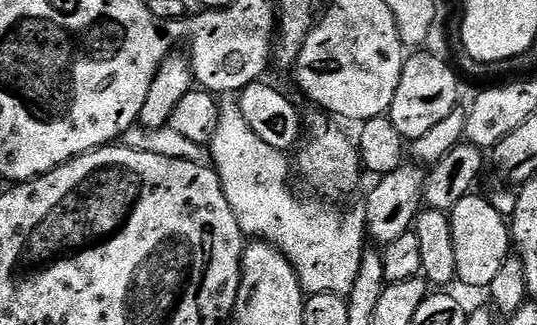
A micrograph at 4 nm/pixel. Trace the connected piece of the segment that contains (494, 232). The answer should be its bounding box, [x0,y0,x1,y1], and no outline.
[453,196,512,287]

